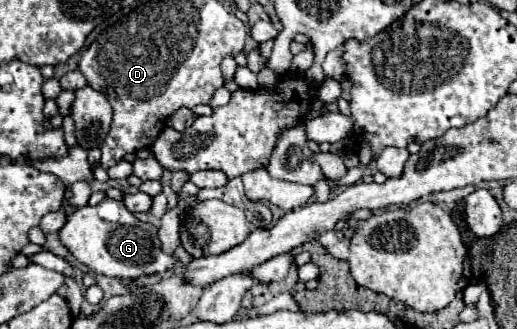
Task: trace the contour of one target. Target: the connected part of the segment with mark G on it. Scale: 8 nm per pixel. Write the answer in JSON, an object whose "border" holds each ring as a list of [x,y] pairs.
{"border":[[[105,198],[97,206],[77,208],[67,216],[59,230],[61,244],[87,268],[111,278],[139,278],[143,274],[157,274],[173,268],[175,258],[161,250],[157,228],[137,220],[119,200]]]}

